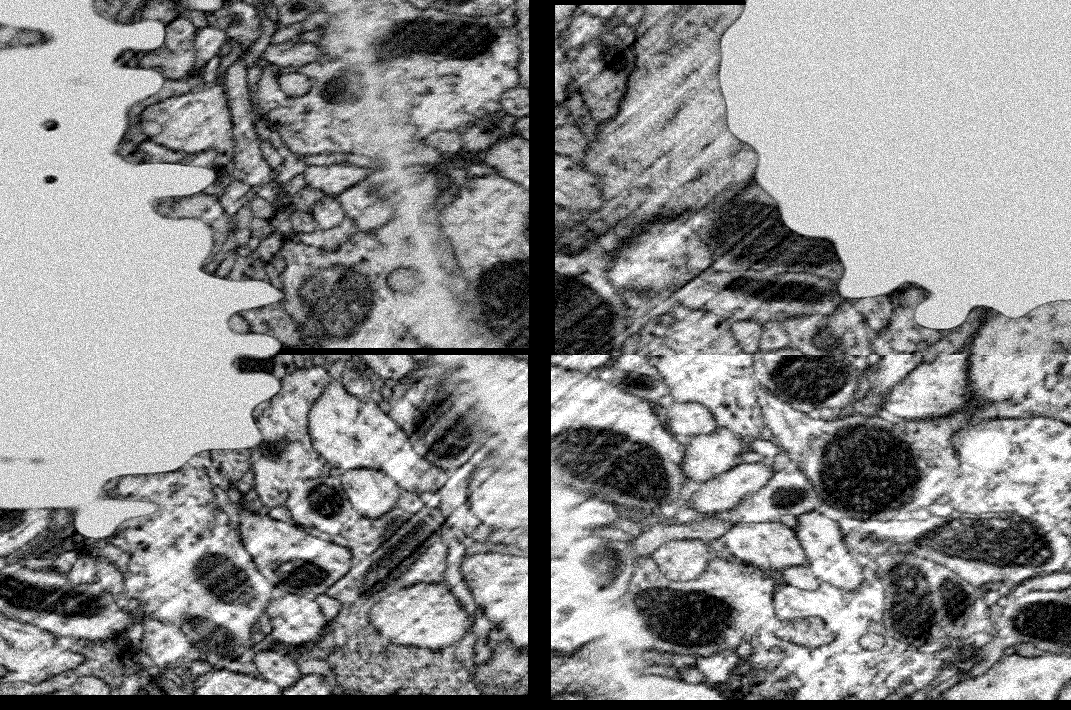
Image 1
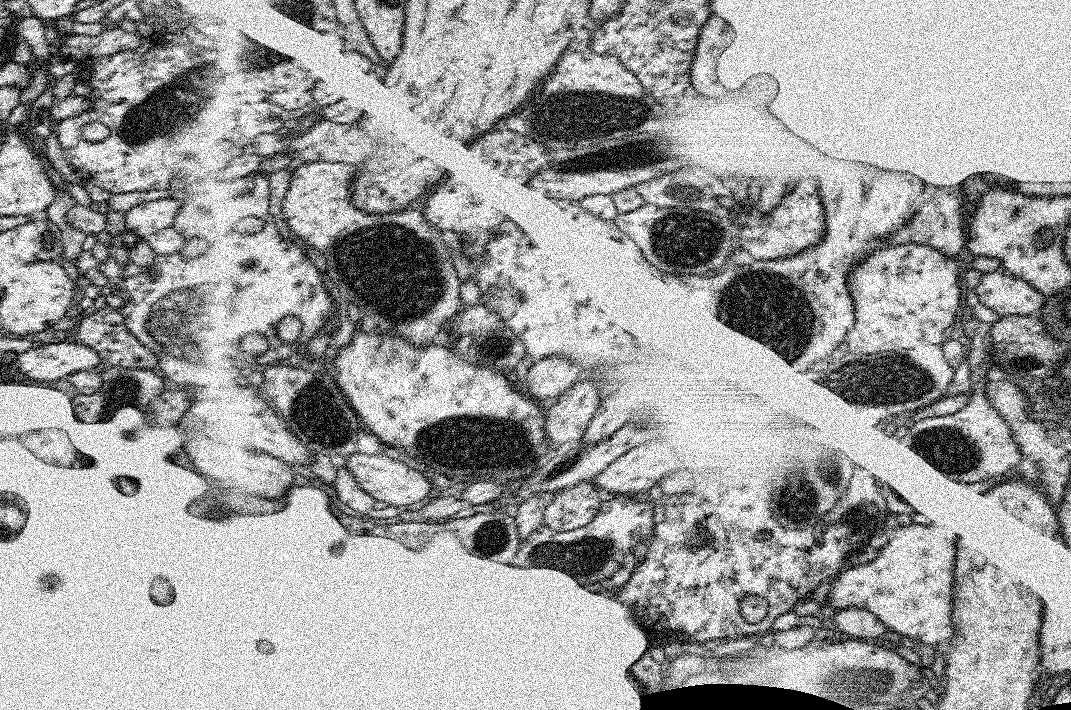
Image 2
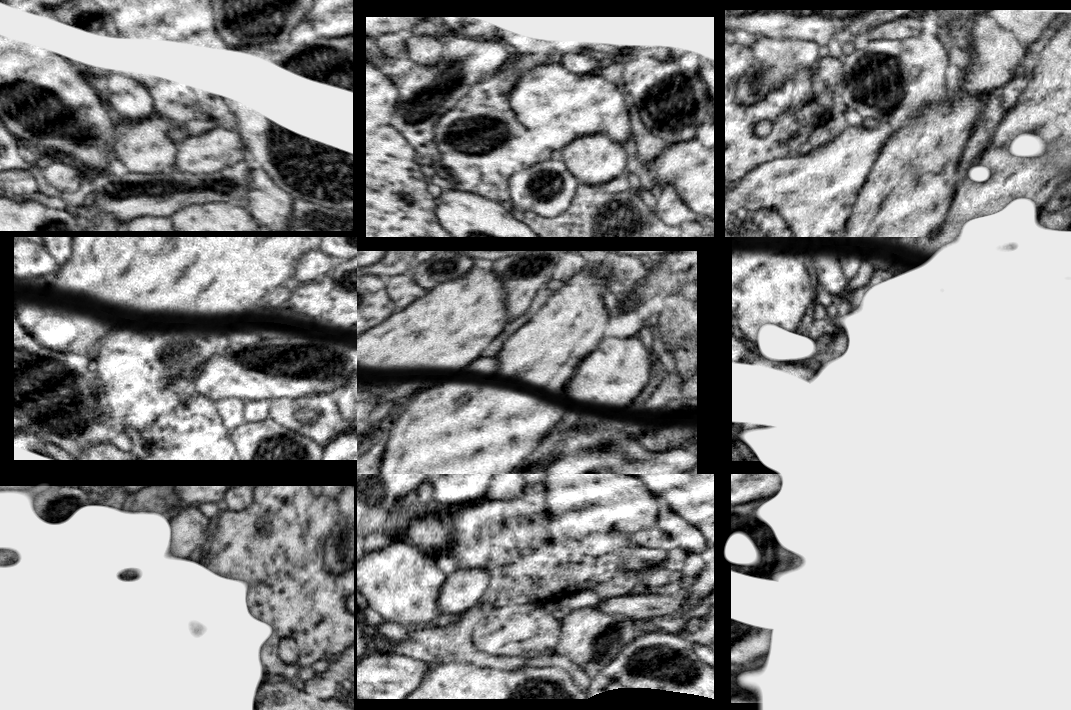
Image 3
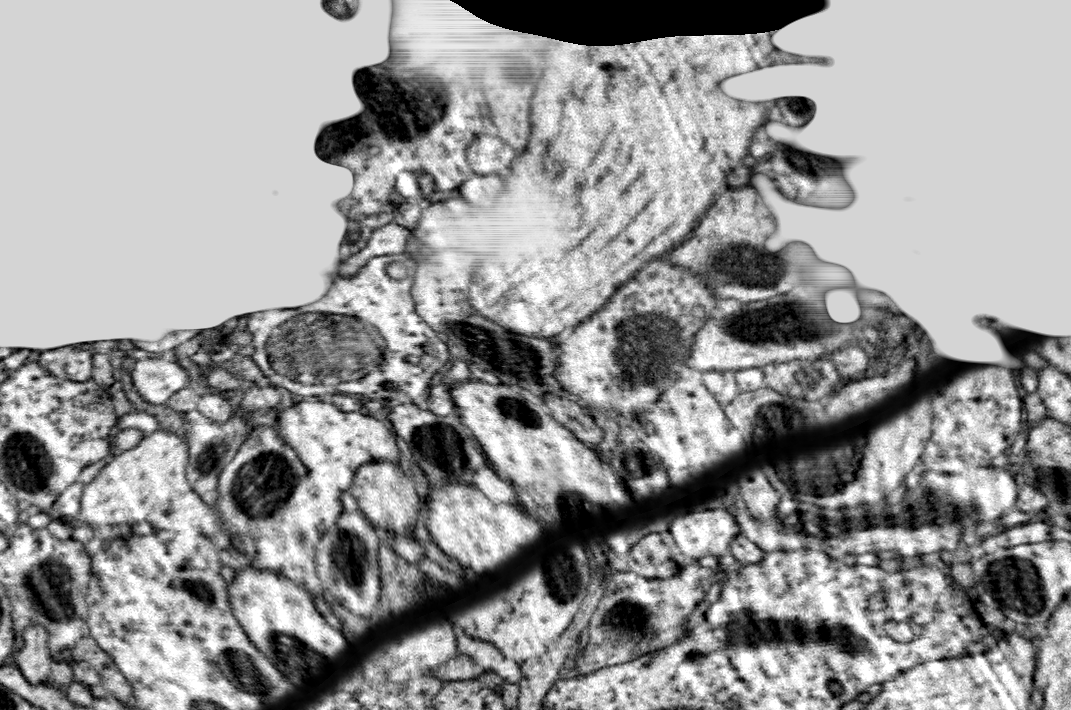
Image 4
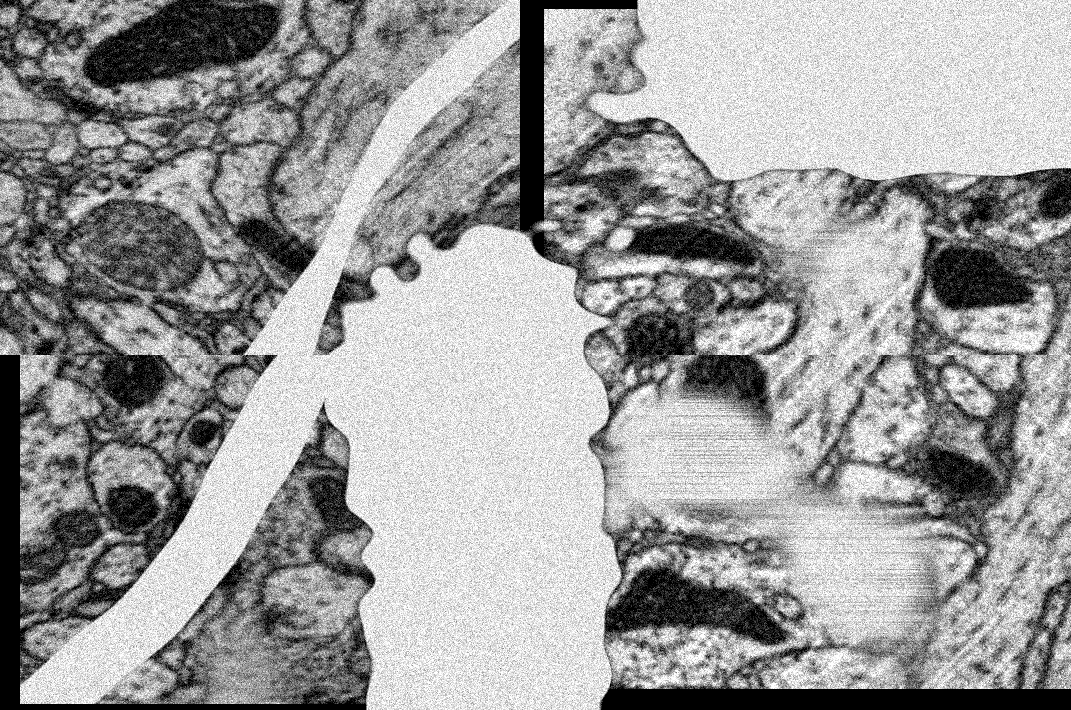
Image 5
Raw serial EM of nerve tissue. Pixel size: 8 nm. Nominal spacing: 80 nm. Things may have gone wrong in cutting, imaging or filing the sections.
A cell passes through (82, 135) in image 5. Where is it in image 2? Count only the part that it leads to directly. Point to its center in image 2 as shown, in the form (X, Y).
(150, 218)

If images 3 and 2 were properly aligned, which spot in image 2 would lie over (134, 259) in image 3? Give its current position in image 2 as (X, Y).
(451, 39)

